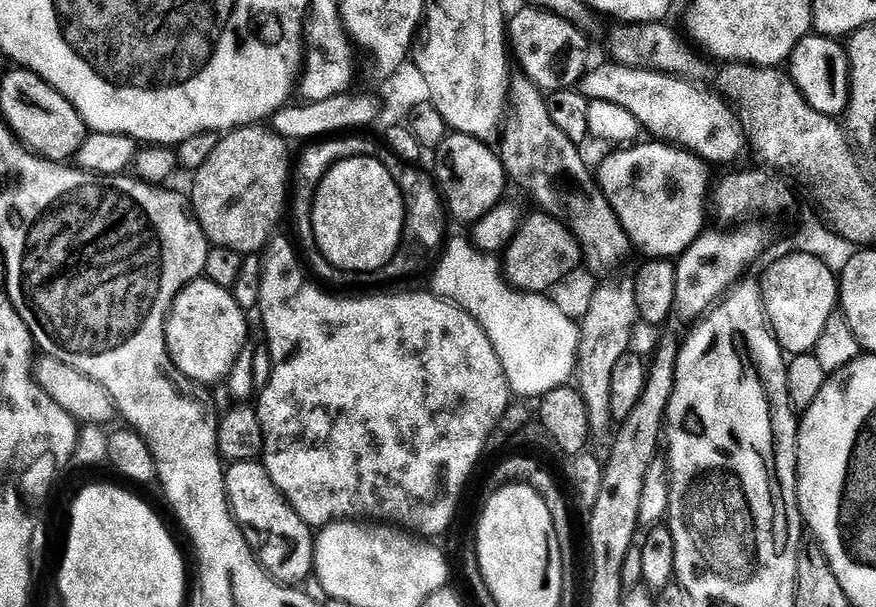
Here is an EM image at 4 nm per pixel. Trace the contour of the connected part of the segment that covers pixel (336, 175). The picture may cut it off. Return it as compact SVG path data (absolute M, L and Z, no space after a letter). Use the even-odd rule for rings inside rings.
M375 155L338 161L317 188L312 224L315 247L341 273L379 273L389 267L404 233L404 199L390 170Z

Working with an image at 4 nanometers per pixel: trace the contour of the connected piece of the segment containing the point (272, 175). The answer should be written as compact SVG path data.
M256 126L238 128L221 135L218 147L206 166L199 168L194 174L196 180L192 184L192 200L190 196L190 212L200 224L209 245L217 248L229 248L241 254L259 253L265 247L264 239L272 228L272 223L280 216L280 203L290 196L290 160L288 164L289 145L275 134L263 136Z

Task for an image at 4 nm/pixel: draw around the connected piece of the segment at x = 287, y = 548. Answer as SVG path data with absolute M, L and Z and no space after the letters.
M256 460L229 463L224 469L224 489L228 495L228 509L232 512L236 525L244 533L244 541L248 543L249 550L254 553L264 572L278 584L303 585L303 580L307 576L311 577L314 572L314 532L302 522L302 518L298 518L284 495L276 489L263 463Z

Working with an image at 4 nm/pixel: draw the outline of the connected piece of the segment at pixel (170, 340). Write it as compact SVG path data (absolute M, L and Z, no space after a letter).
M201 278L192 280L172 301L164 319L162 331L164 347L167 359L169 361L172 359L173 366L186 379L197 380L200 384L212 384L215 380L223 381L239 357L248 326L244 322L244 312L240 309L239 302L231 296L232 294L229 289Z

